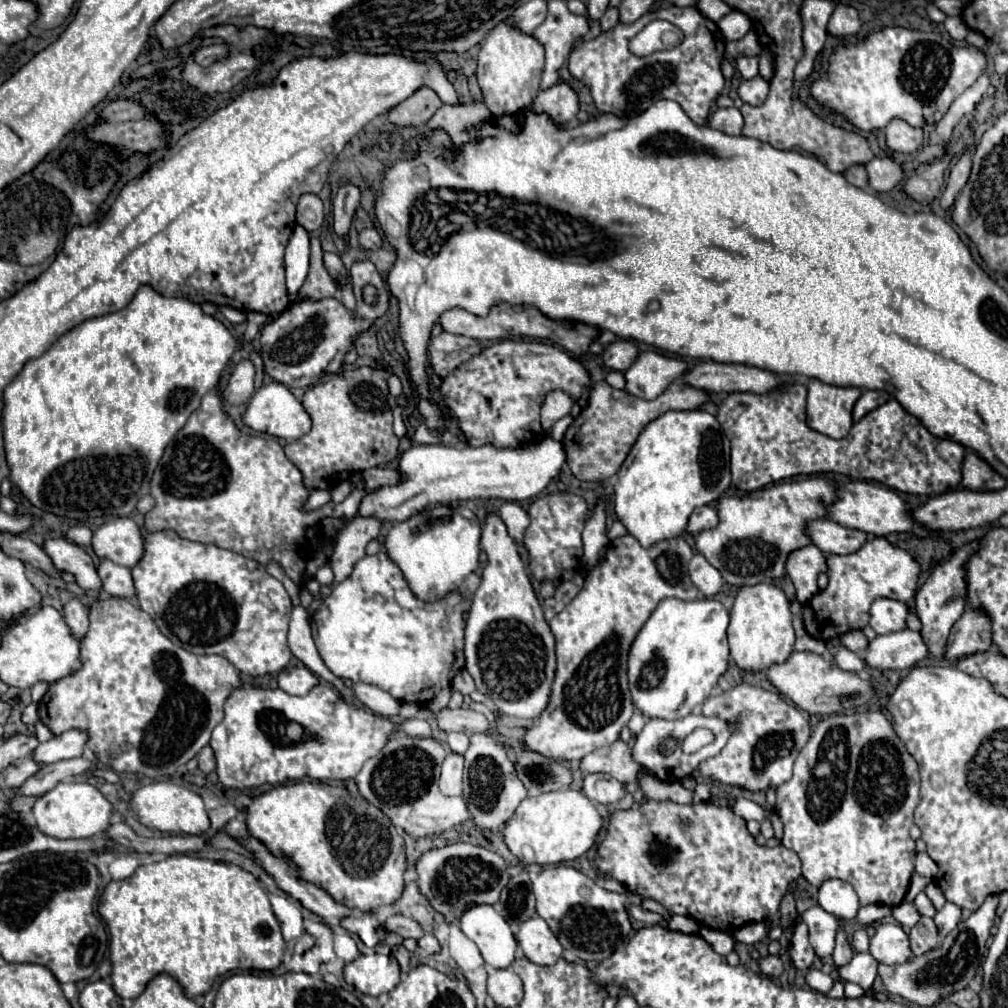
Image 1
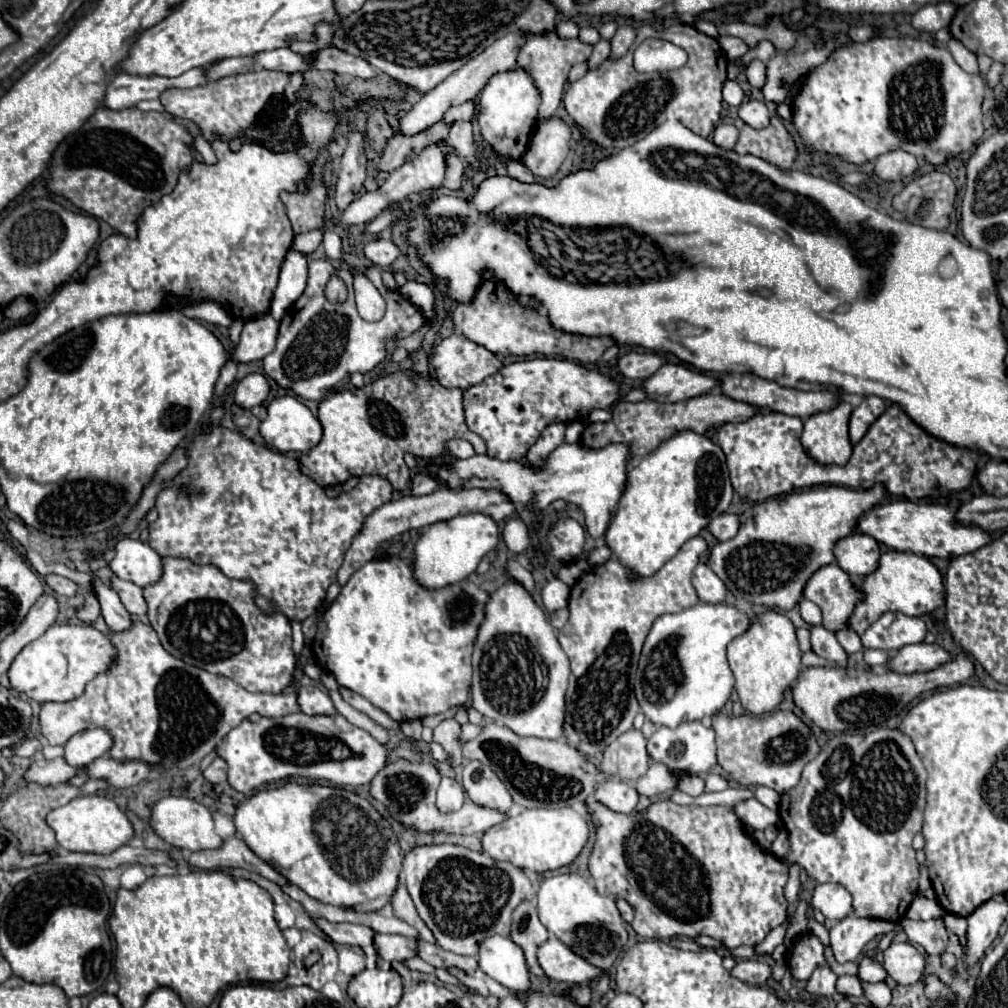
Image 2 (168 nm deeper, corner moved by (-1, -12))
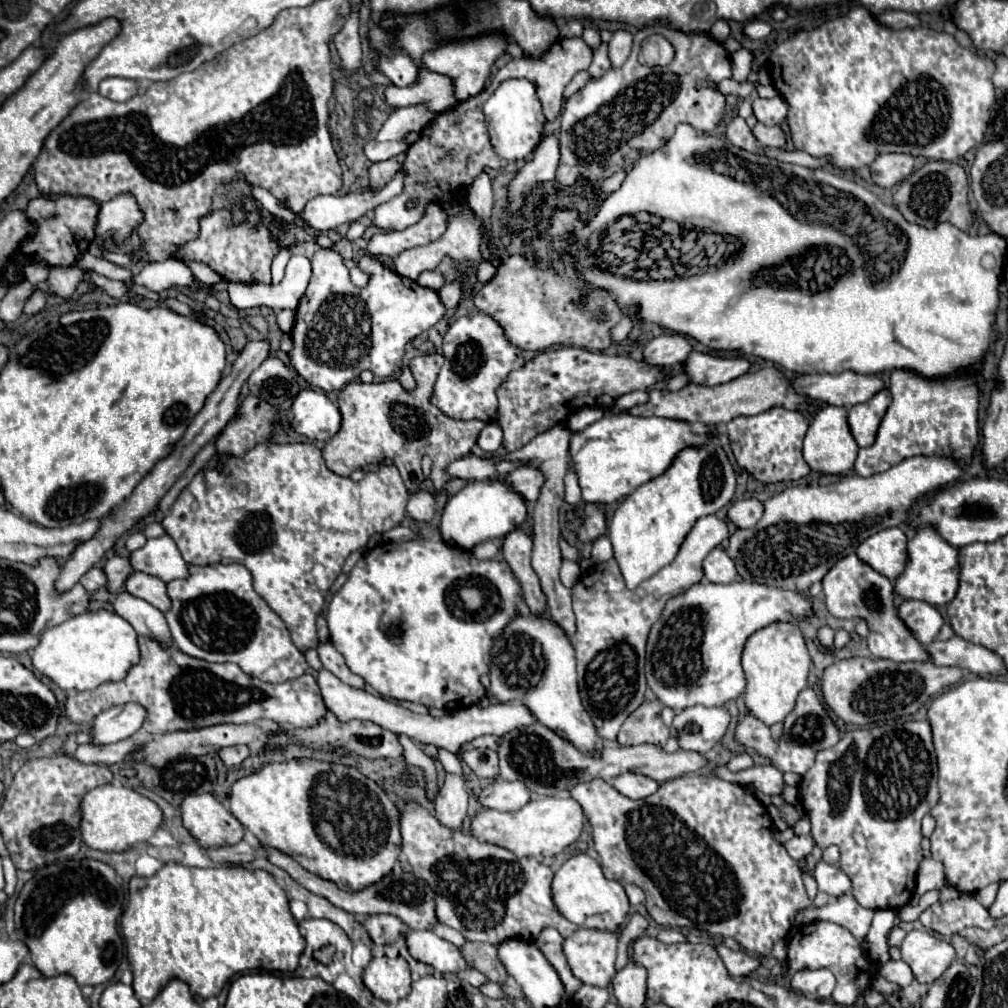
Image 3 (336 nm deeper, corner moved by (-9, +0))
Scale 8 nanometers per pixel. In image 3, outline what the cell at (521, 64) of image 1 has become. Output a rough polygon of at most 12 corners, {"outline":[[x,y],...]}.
{"outline":[[528,79],[502,81],[484,103],[494,151],[534,153],[546,123]]}

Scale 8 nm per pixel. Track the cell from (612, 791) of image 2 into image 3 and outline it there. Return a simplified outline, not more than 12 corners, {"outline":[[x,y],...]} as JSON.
{"outline":[[622,773],[612,787],[630,799],[644,799],[658,783],[638,773]]}

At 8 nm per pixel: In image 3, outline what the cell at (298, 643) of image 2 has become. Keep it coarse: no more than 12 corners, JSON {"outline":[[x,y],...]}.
{"outline":[[138,637],[122,681],[68,693],[70,723],[124,703],[150,735],[326,713],[310,673],[270,685]]}

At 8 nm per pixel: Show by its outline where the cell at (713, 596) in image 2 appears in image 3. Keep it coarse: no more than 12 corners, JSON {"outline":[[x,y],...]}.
{"outline":[[720,547],[702,567],[710,583],[736,581],[736,567]]}

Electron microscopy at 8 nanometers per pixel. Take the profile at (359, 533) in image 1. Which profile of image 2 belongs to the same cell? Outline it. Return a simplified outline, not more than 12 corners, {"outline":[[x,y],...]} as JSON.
{"outline":[[498,489],[404,495],[376,509],[338,569],[344,585],[380,543],[482,511],[496,521],[516,505]]}

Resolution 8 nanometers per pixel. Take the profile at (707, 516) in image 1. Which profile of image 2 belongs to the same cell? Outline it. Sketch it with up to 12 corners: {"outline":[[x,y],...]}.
{"outline":[[734,513],[716,517],[708,531],[718,541],[732,539],[740,529]]}

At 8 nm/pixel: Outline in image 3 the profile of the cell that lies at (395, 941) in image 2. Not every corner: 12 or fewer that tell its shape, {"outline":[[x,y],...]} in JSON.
{"outline":[[406,931],[416,961],[442,973],[466,969],[458,947],[432,931]]}

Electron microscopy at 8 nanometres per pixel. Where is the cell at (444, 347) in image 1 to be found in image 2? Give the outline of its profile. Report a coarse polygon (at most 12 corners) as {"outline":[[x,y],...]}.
{"outline":[[452,333],[434,347],[442,387],[468,389],[502,369],[502,361]]}

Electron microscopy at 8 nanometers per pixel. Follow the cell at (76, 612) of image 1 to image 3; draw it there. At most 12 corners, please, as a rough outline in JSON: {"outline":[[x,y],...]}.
{"outline":[[110,557],[104,563],[106,589],[116,593],[132,573],[130,561]]}

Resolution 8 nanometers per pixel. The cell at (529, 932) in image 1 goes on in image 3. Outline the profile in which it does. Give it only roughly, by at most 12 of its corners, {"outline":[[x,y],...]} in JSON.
{"outline":[[576,929],[562,949],[572,973],[608,987],[618,935]]}

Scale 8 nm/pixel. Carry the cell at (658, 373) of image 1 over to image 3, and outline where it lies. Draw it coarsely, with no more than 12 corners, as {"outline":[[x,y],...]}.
{"outline":[[692,351],[684,373],[696,385],[722,385],[744,375],[742,357]]}

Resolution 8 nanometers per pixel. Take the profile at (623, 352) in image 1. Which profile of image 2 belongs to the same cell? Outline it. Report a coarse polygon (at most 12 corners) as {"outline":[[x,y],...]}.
{"outline":[[628,353],[618,369],[630,379],[648,379],[664,365],[658,353]]}

